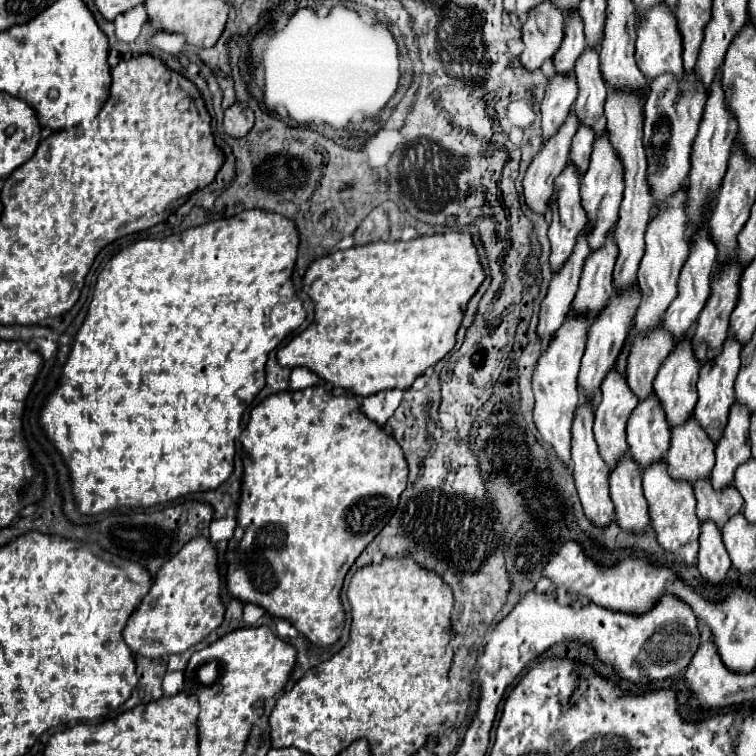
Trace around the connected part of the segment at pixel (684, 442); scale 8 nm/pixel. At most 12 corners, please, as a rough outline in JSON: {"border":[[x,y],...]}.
{"border":[[694,415],[670,431],[668,473],[690,483],[714,467],[714,441]]}

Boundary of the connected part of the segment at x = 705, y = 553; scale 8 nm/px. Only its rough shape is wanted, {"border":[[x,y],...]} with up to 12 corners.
{"border":[[714,521],[700,525],[696,567],[716,583],[730,569],[722,533]]}

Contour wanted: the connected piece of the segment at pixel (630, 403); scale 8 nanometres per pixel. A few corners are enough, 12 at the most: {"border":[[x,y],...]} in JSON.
{"border":[[616,365],[600,385],[594,435],[614,469],[638,397]]}

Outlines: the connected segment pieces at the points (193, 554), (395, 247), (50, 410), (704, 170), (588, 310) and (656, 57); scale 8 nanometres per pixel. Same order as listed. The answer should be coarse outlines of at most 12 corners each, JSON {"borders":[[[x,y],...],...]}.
{"borders":[[[194,537],[160,567],[122,635],[182,653],[222,625],[218,551]],[[472,233],[374,241],[304,275],[278,351],[368,397],[456,345]],[[242,211],[102,269],[40,423],[78,511],[234,471],[306,319]],[[718,69],[688,175],[688,221],[696,231],[706,199],[720,189],[736,117],[724,107]],[[606,243],[584,261],[574,313],[594,319],[614,293],[618,249]],[[660,1],[638,23],[636,61],[682,77],[682,37]]]}

